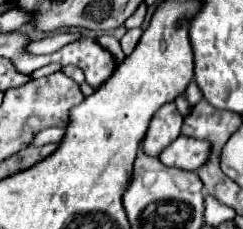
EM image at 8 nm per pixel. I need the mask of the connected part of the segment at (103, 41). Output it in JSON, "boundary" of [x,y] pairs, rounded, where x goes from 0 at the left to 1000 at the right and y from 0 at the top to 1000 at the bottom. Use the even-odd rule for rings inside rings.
{"boundary":[[[416,157],[407,175],[399,175],[424,210],[449,210],[449,227],[481,253],[481,271],[498,271],[498,253],[514,253],[514,236],[506,236],[506,218],[498,218],[498,201],[490,201],[490,175],[481,166],[465,166],[465,157]]]}

